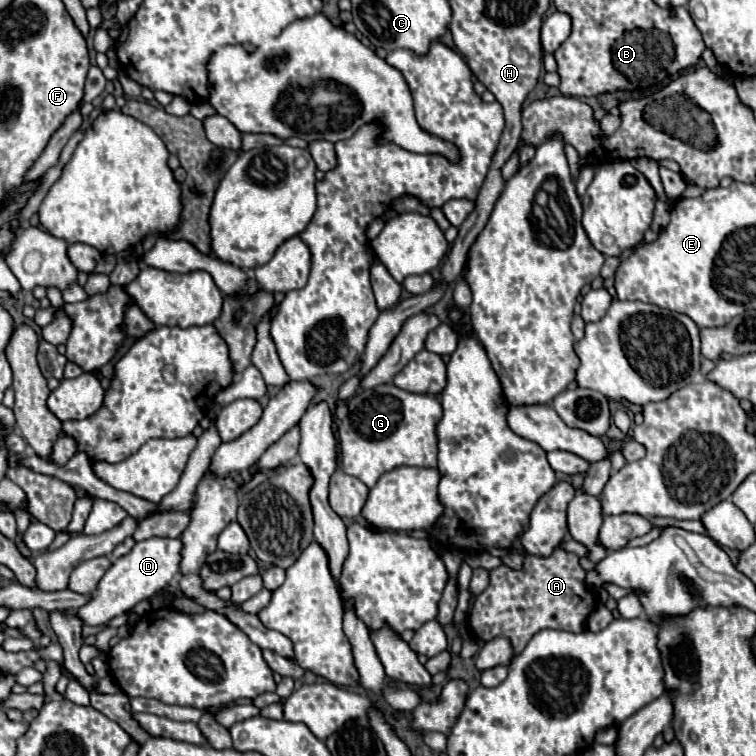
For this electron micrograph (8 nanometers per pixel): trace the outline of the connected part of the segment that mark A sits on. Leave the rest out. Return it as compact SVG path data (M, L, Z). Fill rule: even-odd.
M561 547L547 559L527 555L519 571L499 565L489 571L489 587L471 603L467 617L469 629L481 643L493 641L495 637L509 637L513 641L513 655L519 655L541 629L581 633L585 631L587 617L597 607L597 595L585 577L587 571L581 567L579 557Z

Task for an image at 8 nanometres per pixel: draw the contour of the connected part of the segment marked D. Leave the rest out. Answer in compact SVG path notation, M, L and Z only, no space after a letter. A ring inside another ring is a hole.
M147 539L135 543L135 547L121 559L117 559L111 569L103 575L97 591L93 593L91 603L77 609L77 615L85 625L105 625L109 619L131 611L139 601L149 599L161 587L165 587L181 567L181 539Z

